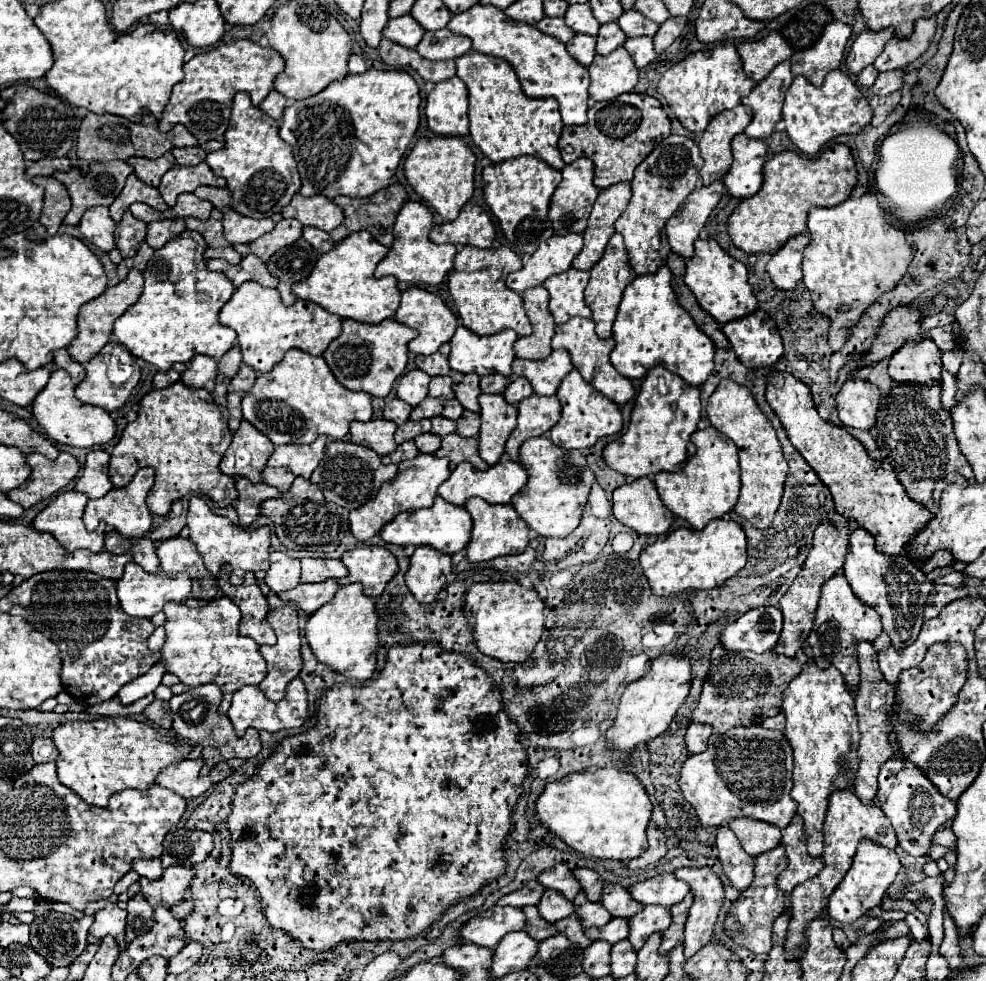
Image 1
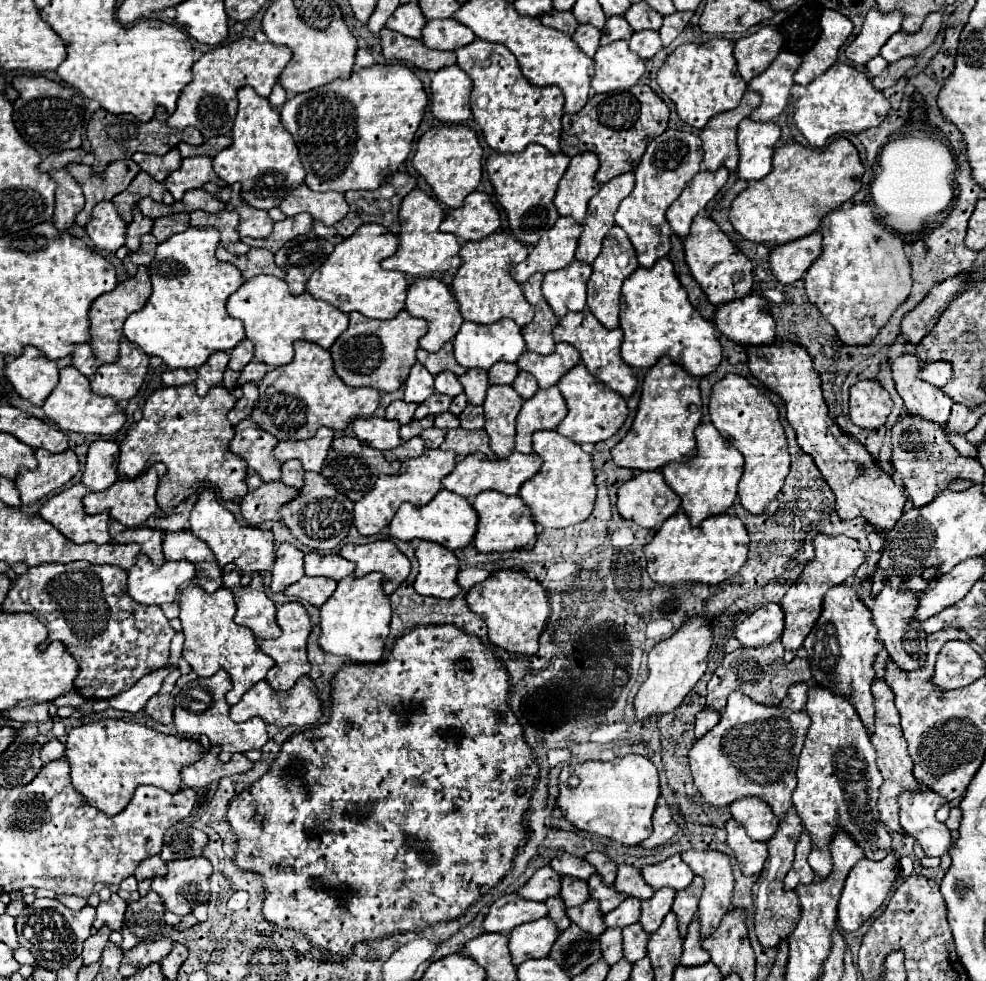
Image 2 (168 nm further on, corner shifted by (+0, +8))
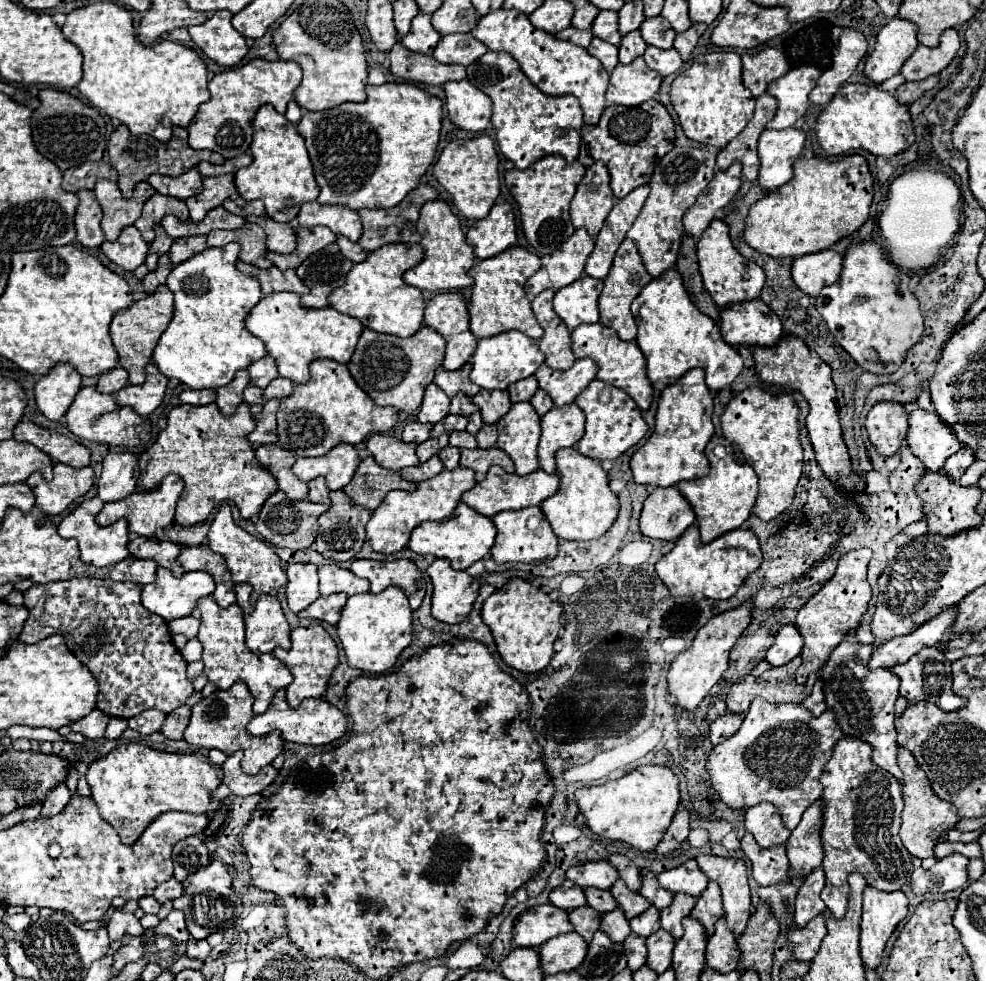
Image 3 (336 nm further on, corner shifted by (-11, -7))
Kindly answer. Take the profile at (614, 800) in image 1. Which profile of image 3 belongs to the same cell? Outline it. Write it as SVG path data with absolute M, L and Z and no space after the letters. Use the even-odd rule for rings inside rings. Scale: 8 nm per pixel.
M639 766L619 780L579 788L575 790L575 798L593 834L609 840L623 840L641 852L651 852L663 840L679 806L679 780L667 766Z

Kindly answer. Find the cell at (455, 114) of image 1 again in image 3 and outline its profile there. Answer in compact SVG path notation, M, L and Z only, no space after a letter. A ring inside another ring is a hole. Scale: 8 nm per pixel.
M467 80L461 82L447 82L443 86L447 96L447 110L449 118L467 132L483 132L491 120L491 98L469 84Z

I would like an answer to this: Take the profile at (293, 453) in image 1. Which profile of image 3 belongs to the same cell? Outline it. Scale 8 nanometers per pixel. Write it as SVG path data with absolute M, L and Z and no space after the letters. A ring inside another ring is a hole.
M339 444L329 454L319 458L297 458L293 472L299 480L309 482L323 476L331 490L341 490L353 478L361 458L351 444Z

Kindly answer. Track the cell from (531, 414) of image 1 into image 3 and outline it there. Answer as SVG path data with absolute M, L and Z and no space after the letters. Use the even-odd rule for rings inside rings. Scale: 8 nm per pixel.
M567 404L549 410L541 418L541 442L539 442L539 466L545 472L555 472L555 452L559 448L575 446L585 434L585 414L577 404Z

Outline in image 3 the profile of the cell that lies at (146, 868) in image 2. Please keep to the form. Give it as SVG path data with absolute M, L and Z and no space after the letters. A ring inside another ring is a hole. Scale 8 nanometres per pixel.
M169 878L167 882L163 882L163 884L159 884L157 888L155 888L155 892L153 892L153 896L163 904L165 900L175 900L175 898L179 898L183 894L183 888L181 888L181 884L177 882L177 880L173 880L173 878Z

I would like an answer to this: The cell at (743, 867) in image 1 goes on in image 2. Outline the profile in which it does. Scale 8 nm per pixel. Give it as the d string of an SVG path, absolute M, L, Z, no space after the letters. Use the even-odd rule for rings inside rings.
M730 819L726 823L726 833L728 833L728 845L730 845L730 849L734 851L734 855L738 859L740 871L744 875L758 875L764 867L766 857L768 857L766 843L752 841L746 835L744 827L734 819Z

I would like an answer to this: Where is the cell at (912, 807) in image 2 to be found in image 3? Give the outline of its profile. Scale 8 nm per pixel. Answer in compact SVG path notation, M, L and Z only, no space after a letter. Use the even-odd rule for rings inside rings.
M951 854L929 870L918 871L916 868L910 877L912 891L917 896L927 896L959 890L967 884L967 864L969 860L965 856Z

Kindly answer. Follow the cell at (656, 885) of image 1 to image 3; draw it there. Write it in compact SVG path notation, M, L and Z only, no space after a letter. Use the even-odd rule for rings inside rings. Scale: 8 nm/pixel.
M693 858L677 868L661 872L657 878L659 878L659 884L673 894L685 892L691 896L699 896L709 884L709 878L701 872L701 868Z

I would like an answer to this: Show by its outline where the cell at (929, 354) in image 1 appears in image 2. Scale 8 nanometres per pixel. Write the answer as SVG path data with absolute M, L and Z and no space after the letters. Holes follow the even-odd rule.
M902 353L892 363L892 377L896 383L898 395L904 399L908 413L920 415L924 419L944 425L950 415L952 399L940 391L940 387L922 381L918 375L926 367L924 361L918 361L916 353Z

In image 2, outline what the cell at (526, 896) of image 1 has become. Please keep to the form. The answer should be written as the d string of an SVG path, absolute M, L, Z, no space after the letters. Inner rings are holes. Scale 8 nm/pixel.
M542 867L534 873L534 877L528 879L524 887L520 887L516 893L522 899L532 901L546 901L550 897L556 897L560 891L560 875L552 867Z

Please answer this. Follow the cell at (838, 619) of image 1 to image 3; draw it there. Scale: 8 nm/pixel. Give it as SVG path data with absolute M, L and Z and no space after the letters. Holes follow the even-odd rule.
M853 634L841 642L829 662L821 668L821 678L825 684L825 702L827 708L837 714L839 726L845 736L853 736L857 740L867 742L873 748L871 760L891 772L901 784L903 776L897 766L897 730L895 730L895 702L899 698L899 678L891 670L869 670L867 662L875 646L859 644Z

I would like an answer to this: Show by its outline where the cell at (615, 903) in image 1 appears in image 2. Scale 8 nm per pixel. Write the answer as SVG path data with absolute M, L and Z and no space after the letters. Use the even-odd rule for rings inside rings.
M620 865L618 867L614 887L616 887L616 891L624 893L626 897L636 897L640 901L646 901L646 899L650 899L654 895L654 889L650 889L644 883L640 871L636 867L632 867L632 865Z

